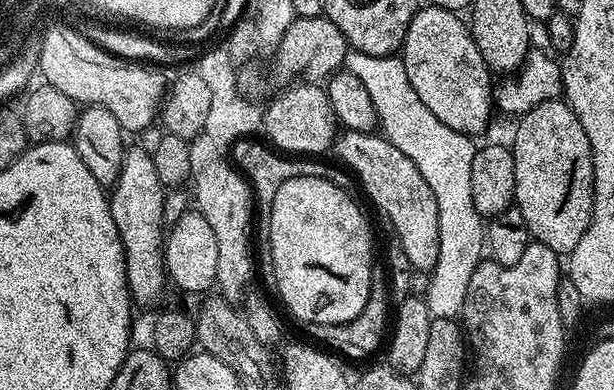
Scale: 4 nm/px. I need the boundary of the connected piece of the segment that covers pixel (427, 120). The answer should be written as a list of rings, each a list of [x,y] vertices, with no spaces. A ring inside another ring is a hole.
[[[351,49],[347,52],[345,70],[356,77],[361,77],[365,89],[369,89],[369,97],[373,97],[375,102],[379,118],[378,130],[384,139],[397,145],[397,149],[401,149],[401,153],[405,153],[405,157],[409,157],[409,161],[417,165],[417,169],[421,169],[421,177],[425,177],[433,198],[437,201],[437,226],[441,246],[437,253],[437,265],[429,273],[428,279],[431,280],[428,281],[427,292],[425,292],[429,313],[432,319],[455,319],[462,316],[465,293],[469,293],[469,277],[473,277],[473,269],[485,255],[485,219],[477,213],[473,205],[473,181],[469,181],[473,170],[473,157],[477,150],[476,144],[471,144],[474,143],[472,136],[462,135],[449,129],[449,125],[437,121],[437,117],[429,113],[428,107],[421,102],[421,97],[417,97],[417,89],[409,85],[409,73],[405,73],[402,58],[395,55],[370,55]]]

